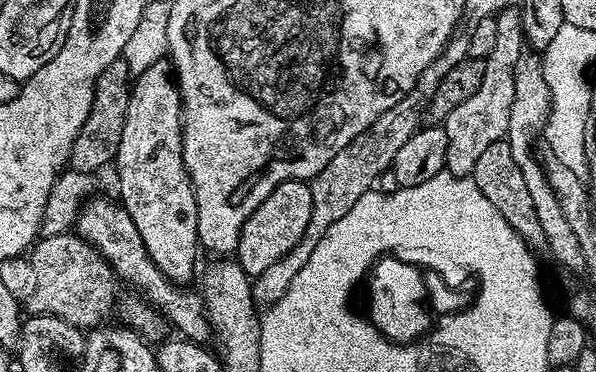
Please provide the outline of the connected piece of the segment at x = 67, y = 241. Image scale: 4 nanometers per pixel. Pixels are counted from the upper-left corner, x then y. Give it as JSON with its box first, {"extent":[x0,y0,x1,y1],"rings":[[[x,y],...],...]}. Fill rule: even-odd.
{"extent":[27,232,119,332],"rings":[[[76,232],[41,238],[32,247],[31,258],[37,264],[45,262],[45,270],[43,266],[43,272],[37,276],[35,292],[27,299],[29,314],[54,314],[82,332],[110,321],[119,301],[119,279],[105,257],[90,242],[82,240]]]}

